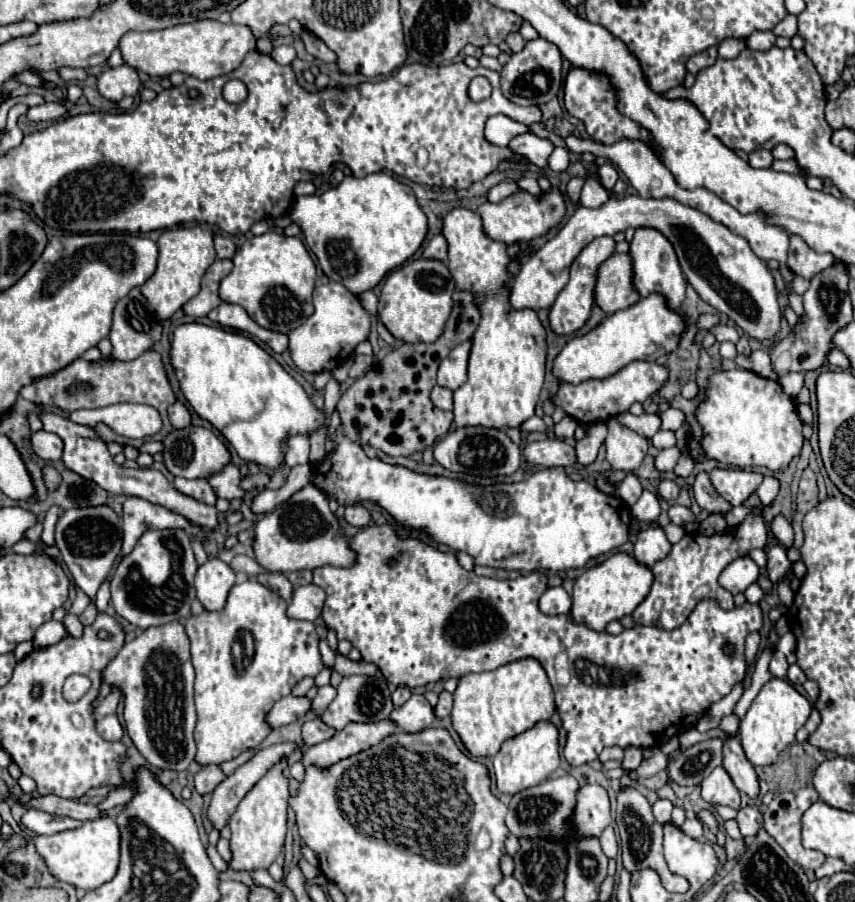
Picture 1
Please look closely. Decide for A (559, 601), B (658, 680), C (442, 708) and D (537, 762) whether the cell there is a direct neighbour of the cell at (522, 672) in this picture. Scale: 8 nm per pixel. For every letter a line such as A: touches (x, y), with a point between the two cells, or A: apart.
A: apart
B: touches (513, 661)
C: touches (452, 705)
D: touches (517, 735)

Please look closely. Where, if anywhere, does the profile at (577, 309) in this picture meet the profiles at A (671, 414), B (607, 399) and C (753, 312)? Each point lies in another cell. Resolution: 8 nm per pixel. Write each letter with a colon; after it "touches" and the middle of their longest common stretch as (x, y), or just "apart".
A: apart
B: apart
C: touches (572, 262)

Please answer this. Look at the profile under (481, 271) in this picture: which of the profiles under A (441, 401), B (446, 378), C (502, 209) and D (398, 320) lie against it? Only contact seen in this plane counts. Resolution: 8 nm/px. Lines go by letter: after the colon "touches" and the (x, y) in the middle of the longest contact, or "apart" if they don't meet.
A: touches (453, 400)
B: touches (467, 367)
C: touches (484, 230)
D: touches (451, 275)

